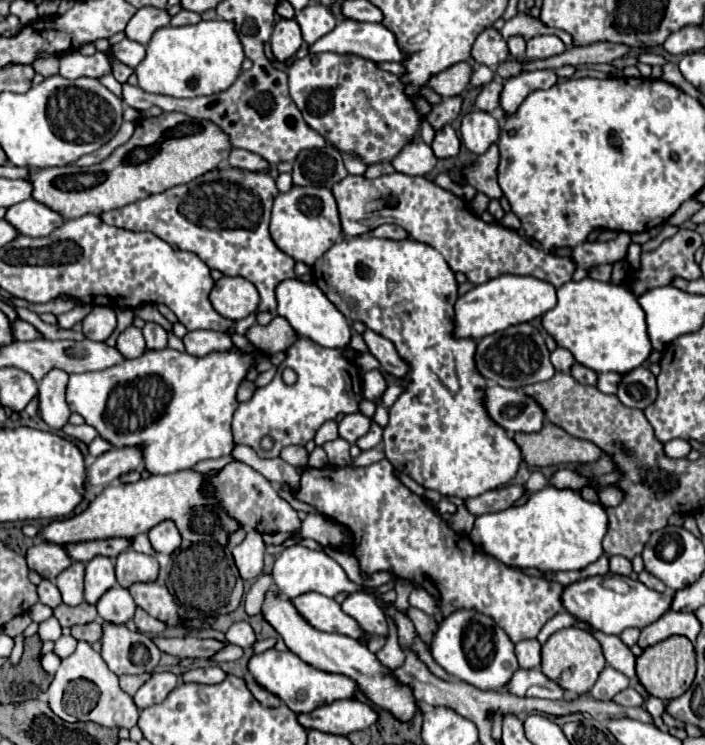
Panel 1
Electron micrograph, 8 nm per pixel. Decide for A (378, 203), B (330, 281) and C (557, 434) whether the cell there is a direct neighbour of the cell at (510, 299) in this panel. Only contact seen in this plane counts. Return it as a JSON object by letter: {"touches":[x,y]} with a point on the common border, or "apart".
{"A":{"touches":[519,274]},"B":{"touches":[455,323]},"C":"apart"}

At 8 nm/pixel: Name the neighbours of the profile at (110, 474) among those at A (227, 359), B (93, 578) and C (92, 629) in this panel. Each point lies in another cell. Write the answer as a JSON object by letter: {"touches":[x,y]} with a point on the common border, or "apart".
{"A":{"touches":[133,445]},"B":"apart","C":"apart"}

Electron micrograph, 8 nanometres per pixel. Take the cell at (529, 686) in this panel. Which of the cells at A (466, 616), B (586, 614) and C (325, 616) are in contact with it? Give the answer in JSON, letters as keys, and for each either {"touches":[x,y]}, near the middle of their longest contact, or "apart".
{"A":{"touches":[511,678]},"B":"apart","C":"apart"}

